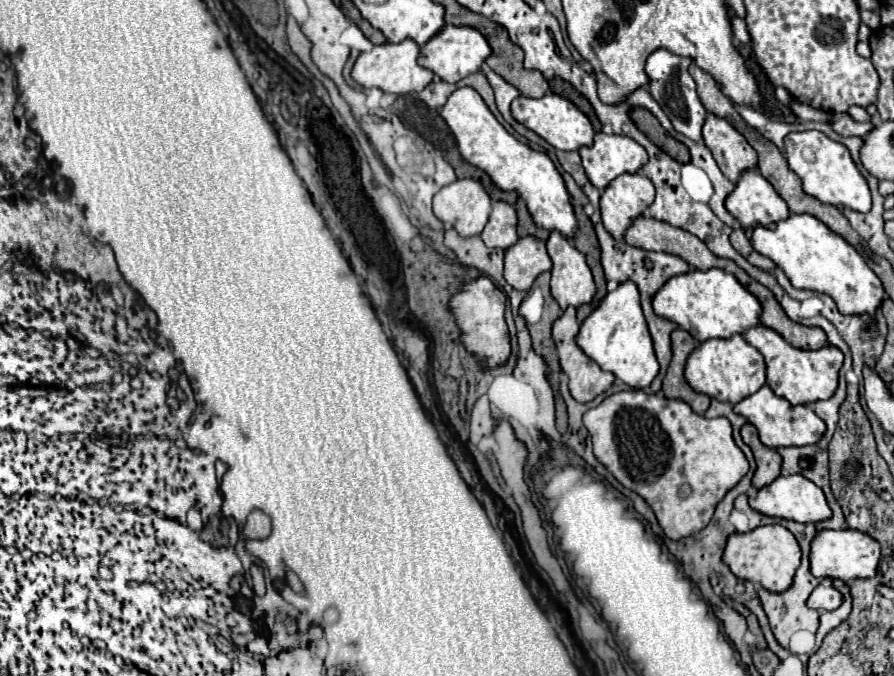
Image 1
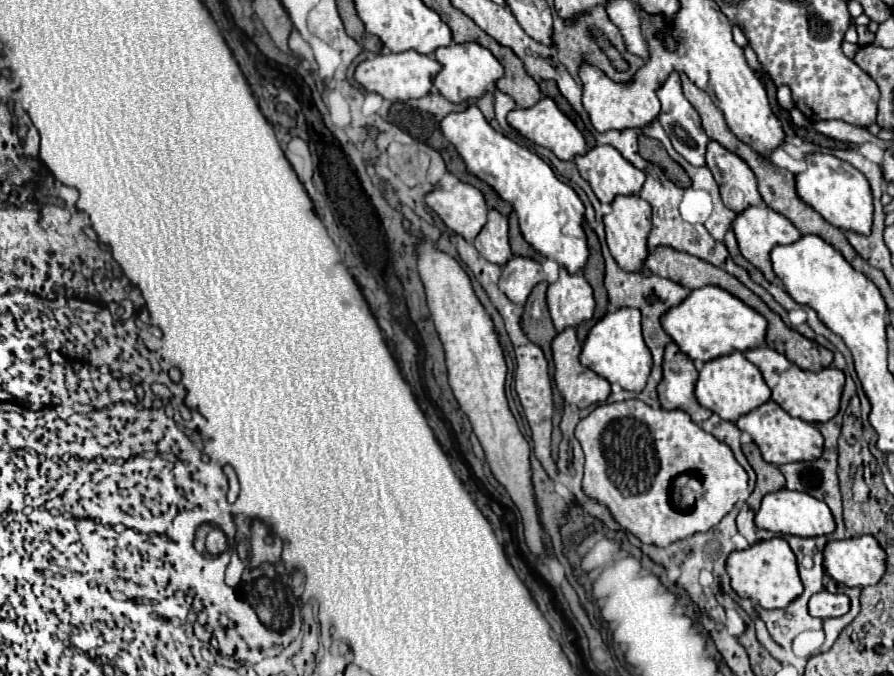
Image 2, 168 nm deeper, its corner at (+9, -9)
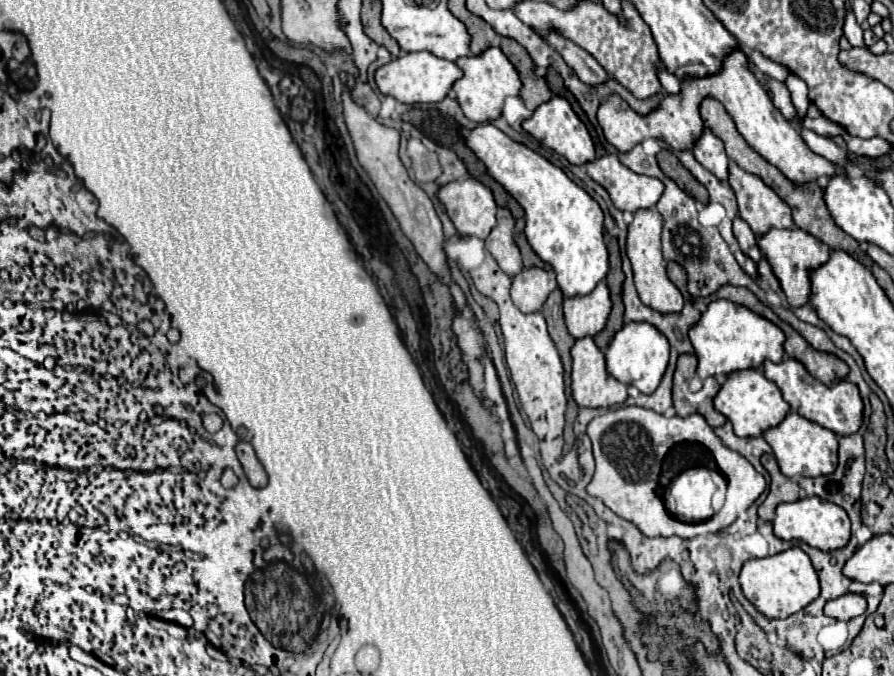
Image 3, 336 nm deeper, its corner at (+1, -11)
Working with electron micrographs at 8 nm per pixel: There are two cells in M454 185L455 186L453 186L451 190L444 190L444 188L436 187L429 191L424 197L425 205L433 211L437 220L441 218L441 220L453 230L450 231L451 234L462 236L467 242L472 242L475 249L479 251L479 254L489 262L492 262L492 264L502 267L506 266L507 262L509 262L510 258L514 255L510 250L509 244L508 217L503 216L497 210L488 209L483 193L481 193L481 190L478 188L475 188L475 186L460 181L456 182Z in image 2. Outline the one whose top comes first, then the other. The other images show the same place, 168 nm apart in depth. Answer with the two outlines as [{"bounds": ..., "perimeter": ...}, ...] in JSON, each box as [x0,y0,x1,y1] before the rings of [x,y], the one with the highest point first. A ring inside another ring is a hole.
[{"bounds":[425,182,488,242],"perimeter":[[[456,182],[451,190],[436,187],[425,195],[425,205],[435,214],[435,218],[443,220],[449,228],[451,234],[462,236],[467,242],[474,242],[477,234],[483,229],[487,217],[488,206],[481,190],[467,184],[466,182]]]},{"bounds":[472,209,514,266],"perimeter":[[[488,209],[486,223],[472,244],[479,254],[492,264],[506,266],[514,255],[509,244],[508,217],[497,210]]]}]

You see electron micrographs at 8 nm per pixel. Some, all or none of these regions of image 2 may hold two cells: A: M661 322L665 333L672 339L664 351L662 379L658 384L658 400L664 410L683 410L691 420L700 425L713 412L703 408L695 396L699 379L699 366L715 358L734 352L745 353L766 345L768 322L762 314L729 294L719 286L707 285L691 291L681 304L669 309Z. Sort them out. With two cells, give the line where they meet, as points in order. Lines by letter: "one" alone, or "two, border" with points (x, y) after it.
A: two, border (672, 342), (685, 354), (698, 366)

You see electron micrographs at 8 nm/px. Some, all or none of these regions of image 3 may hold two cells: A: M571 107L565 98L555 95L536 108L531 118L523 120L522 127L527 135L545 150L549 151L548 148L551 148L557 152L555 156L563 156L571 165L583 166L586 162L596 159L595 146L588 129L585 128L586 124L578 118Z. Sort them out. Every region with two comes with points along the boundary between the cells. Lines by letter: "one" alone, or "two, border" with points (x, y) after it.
A: one

